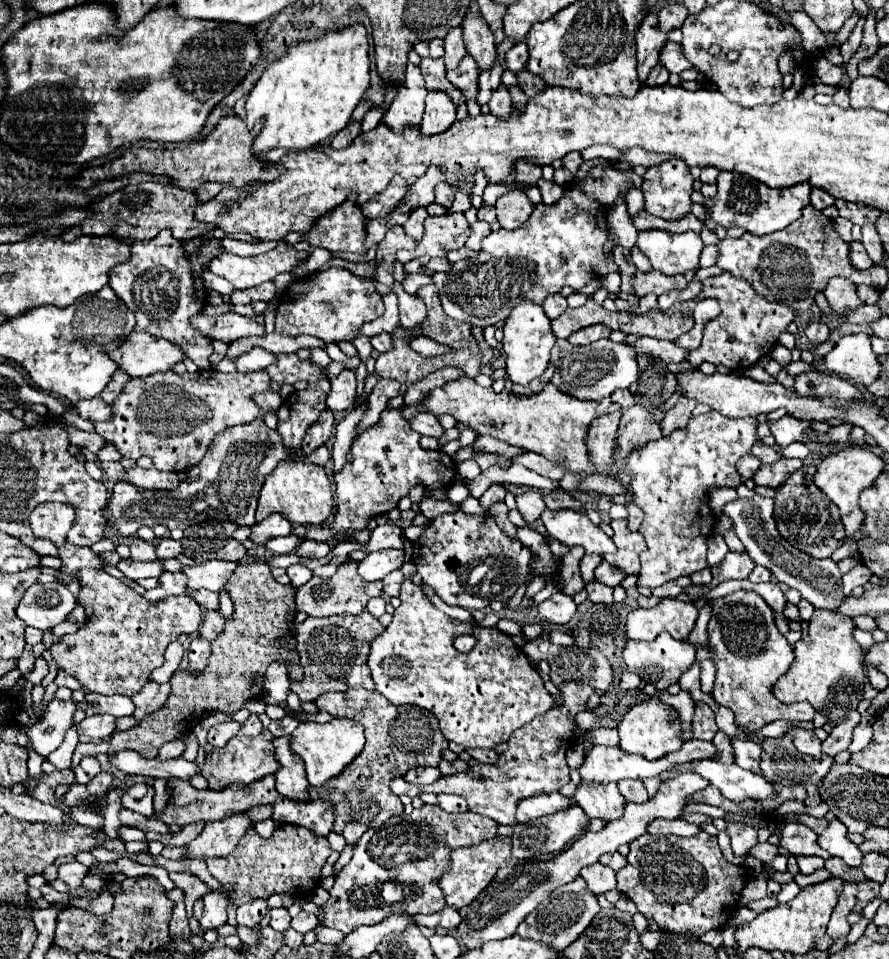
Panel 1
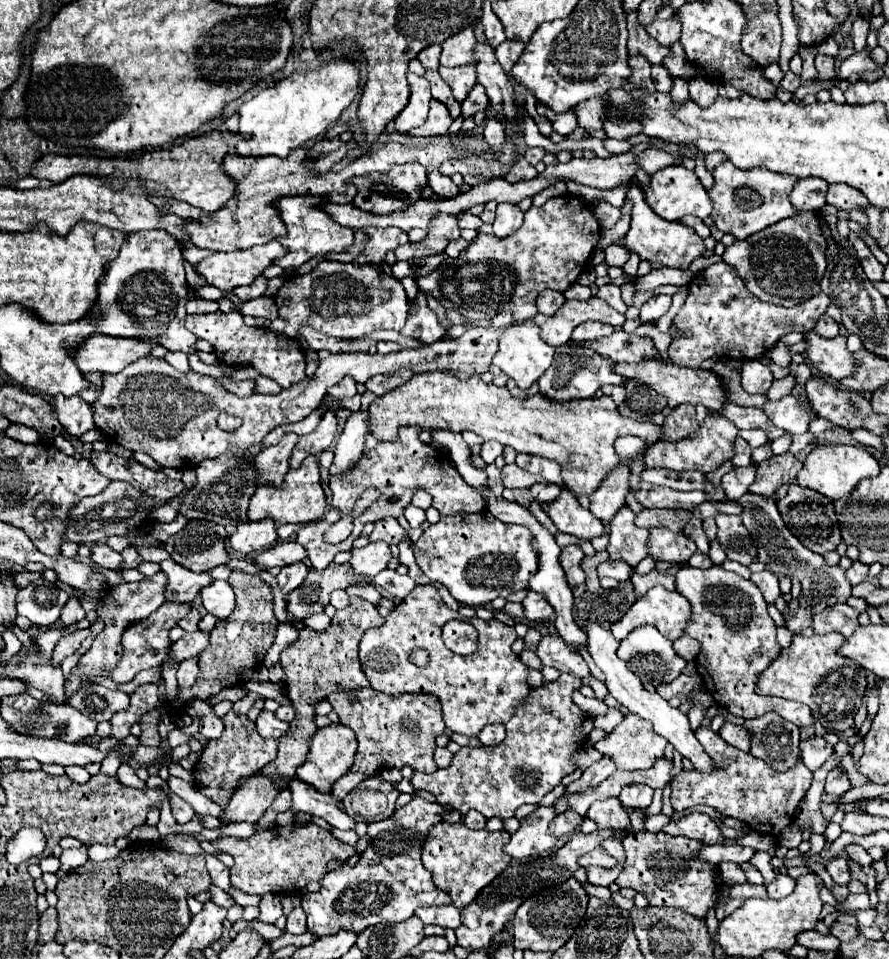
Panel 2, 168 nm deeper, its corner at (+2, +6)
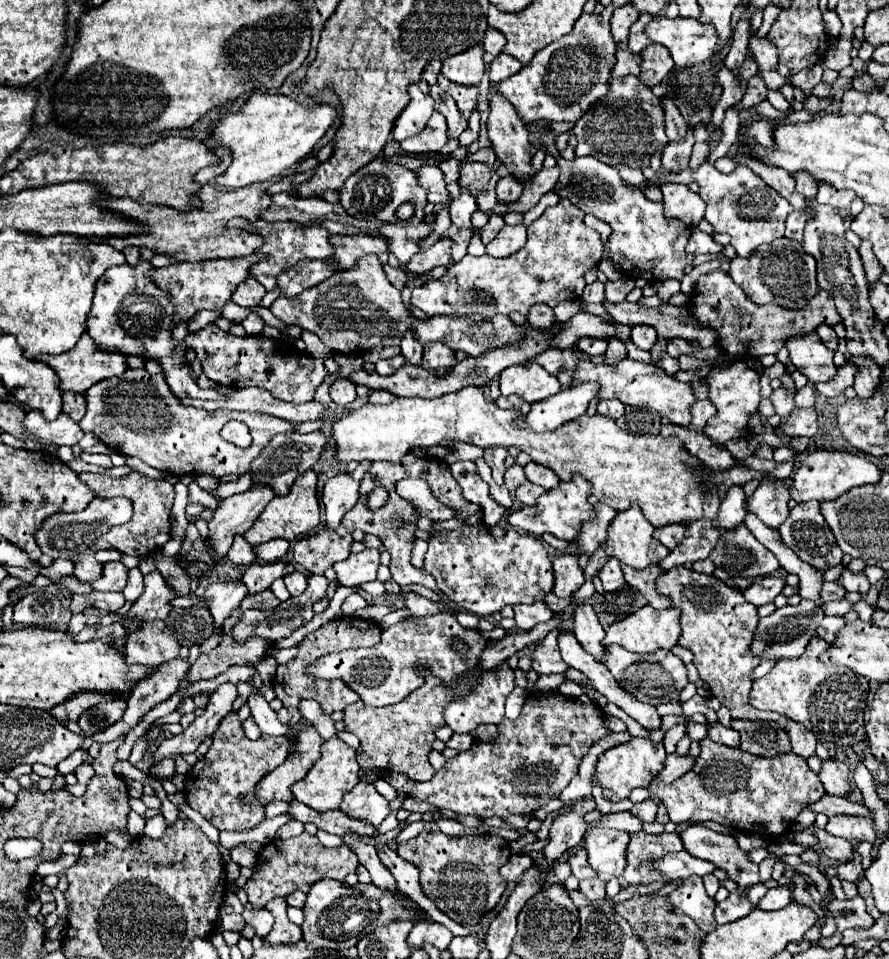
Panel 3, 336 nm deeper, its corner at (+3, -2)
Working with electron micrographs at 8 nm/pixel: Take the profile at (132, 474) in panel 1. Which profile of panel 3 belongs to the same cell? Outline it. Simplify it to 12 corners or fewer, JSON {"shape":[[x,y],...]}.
{"shape":[[79,473],[99,499],[127,497],[133,517],[93,541],[147,557],[171,535],[173,485],[141,473]]}

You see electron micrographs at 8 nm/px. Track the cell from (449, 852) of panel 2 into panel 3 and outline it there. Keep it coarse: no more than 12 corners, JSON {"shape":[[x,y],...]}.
{"shape":[[425,813],[397,855],[423,893],[477,925],[507,887],[499,835],[449,837]]}

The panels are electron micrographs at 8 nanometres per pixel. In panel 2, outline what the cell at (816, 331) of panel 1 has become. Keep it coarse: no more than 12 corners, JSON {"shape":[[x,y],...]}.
{"shape":[[824,315],[814,333],[832,339],[838,335],[838,323]]}

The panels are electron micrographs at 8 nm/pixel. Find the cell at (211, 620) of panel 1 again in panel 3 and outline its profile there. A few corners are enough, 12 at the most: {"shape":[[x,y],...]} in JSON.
{"shape":[[189,663],[159,665],[127,699],[123,719],[93,733],[104,744],[125,737],[177,691]]}

